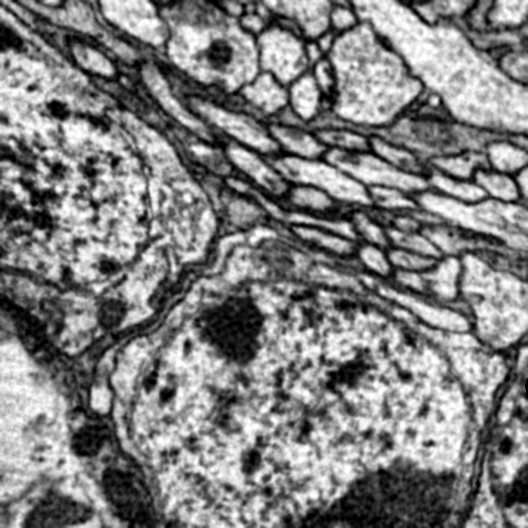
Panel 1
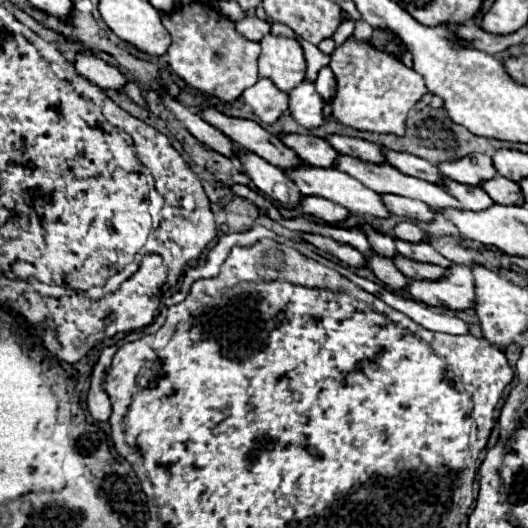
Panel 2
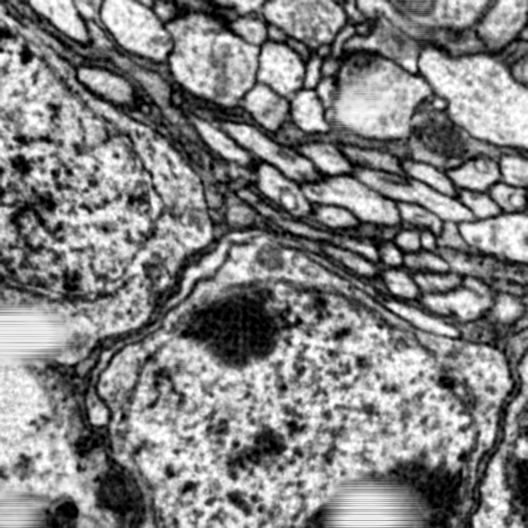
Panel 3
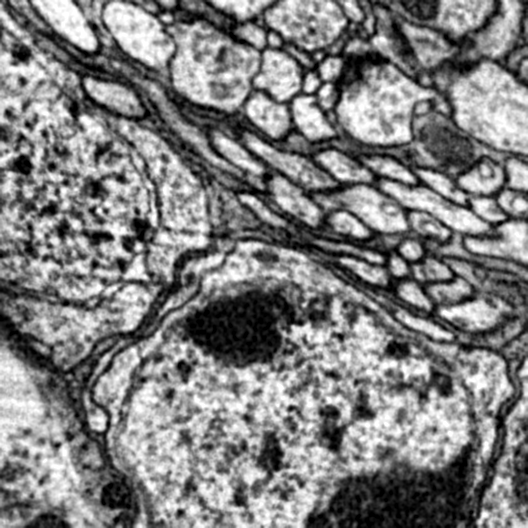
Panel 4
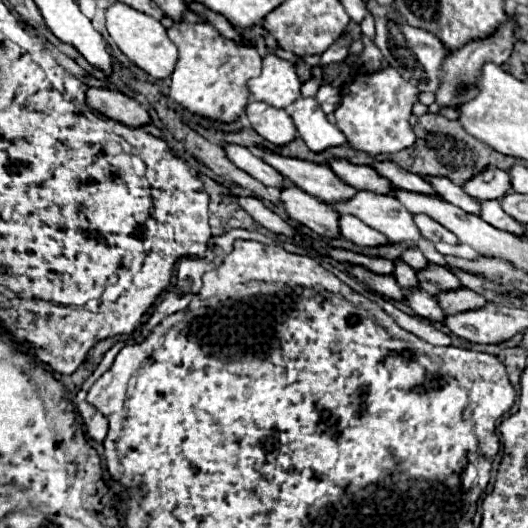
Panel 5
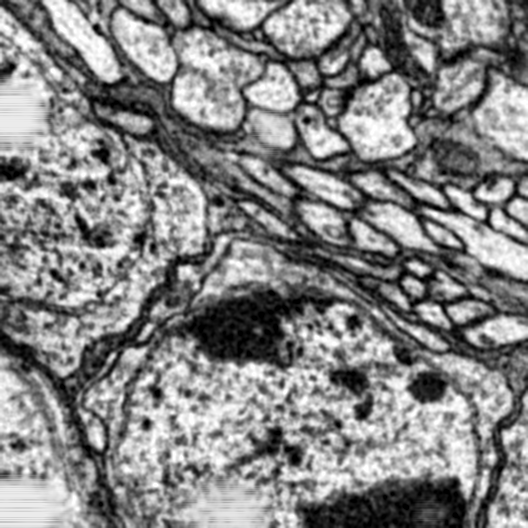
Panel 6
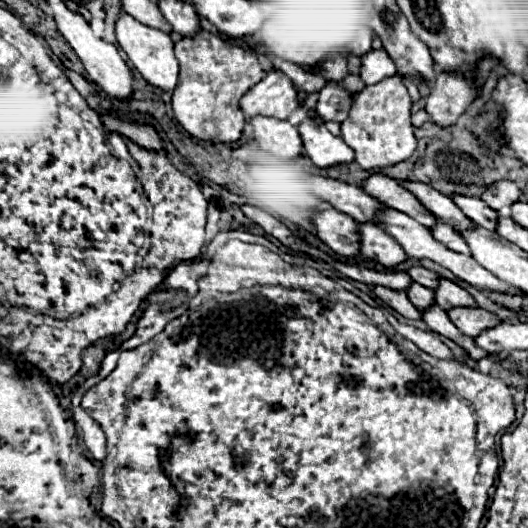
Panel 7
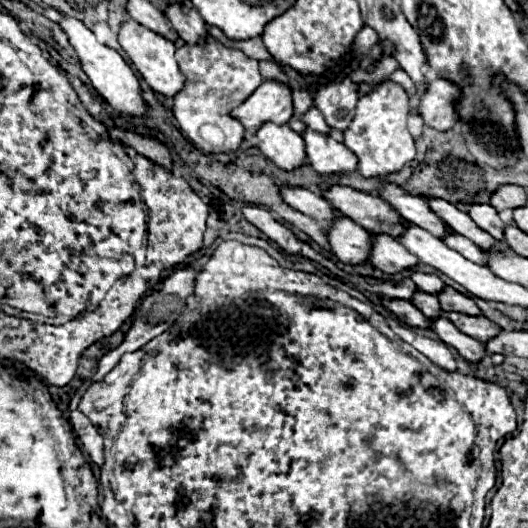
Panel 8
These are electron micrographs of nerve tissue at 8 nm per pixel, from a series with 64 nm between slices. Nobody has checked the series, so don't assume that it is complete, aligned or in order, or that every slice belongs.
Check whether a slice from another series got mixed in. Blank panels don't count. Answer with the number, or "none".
none

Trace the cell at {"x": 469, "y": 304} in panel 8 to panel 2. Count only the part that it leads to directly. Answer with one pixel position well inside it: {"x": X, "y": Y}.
{"x": 424, "y": 253}

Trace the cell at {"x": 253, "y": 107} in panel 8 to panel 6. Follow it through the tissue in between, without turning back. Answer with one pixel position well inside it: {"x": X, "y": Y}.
{"x": 278, "y": 92}

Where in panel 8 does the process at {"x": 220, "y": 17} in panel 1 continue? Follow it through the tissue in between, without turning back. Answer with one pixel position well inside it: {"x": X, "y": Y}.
{"x": 219, "y": 79}

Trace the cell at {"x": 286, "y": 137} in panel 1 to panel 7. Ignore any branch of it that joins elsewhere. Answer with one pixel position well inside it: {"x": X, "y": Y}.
{"x": 386, "y": 190}

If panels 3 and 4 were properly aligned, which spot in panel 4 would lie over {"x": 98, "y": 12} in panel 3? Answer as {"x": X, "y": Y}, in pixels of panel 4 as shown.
{"x": 98, "y": 12}

